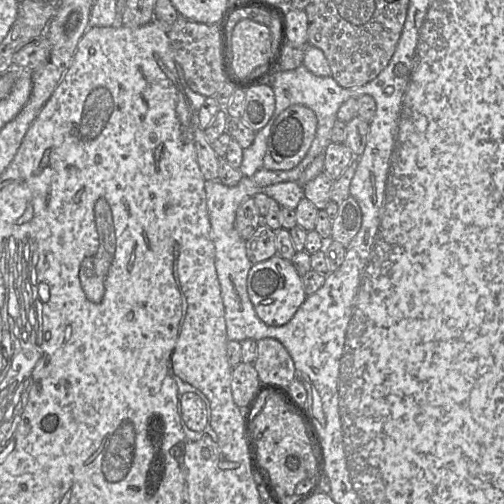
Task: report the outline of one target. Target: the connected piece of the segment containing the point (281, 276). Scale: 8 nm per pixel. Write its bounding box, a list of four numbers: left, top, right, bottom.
[247,255,307,326]

